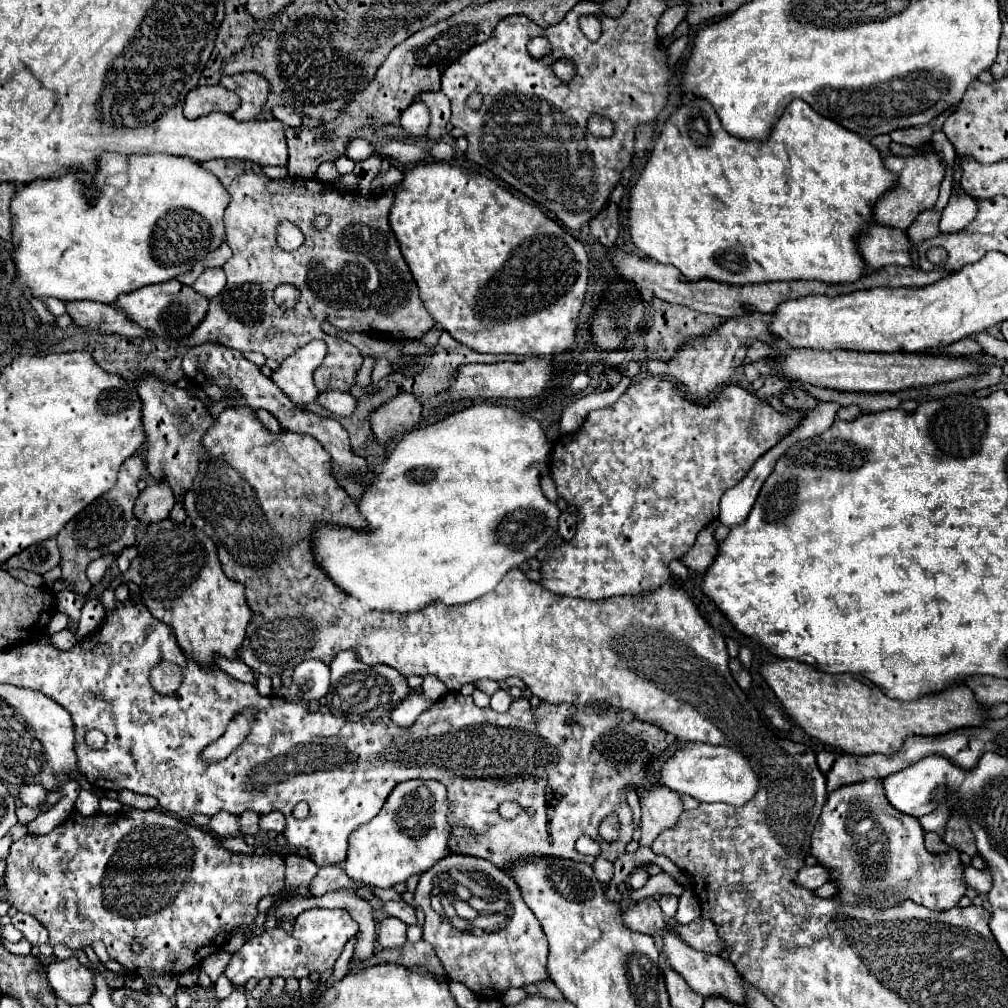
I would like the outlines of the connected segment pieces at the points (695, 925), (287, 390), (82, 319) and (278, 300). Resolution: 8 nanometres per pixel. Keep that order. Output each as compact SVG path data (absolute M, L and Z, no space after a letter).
M694 919L688 925L676 925L674 927L680 937L684 937L684 941L688 945L692 945L698 951L706 951L706 953L716 953L720 955L722 951L726 951L724 941L720 939L716 925L712 925L712 921L704 921L704 919Z
M312 341L306 347L292 353L292 357L288 357L280 365L280 369L276 369L270 377L298 409L304 409L318 397L312 373L326 357L326 351L328 347L324 341Z
M74 301L66 303L66 309L72 321L80 327L98 329L104 333L118 333L130 339L150 337L144 327L136 325L122 309L116 309L114 305L100 305L96 301Z
M278 285L274 289L274 303L284 311L292 309L298 303L298 297L300 297L300 289L294 285Z

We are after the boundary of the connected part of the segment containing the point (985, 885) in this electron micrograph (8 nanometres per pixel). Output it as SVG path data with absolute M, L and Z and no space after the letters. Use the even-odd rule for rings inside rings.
M964 865L964 881L968 887L976 889L980 897L986 897L986 893L992 887L992 877L988 871L978 871L972 865Z

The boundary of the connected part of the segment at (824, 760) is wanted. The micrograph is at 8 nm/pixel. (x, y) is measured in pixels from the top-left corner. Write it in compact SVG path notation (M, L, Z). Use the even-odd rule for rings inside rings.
M820 751L818 753L818 767L820 767L820 771L828 773L828 769L834 763L834 759L836 759L836 753L832 753L832 751Z

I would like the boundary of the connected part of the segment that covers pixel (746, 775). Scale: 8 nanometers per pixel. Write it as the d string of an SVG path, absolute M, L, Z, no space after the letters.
M706 743L680 745L674 751L674 755L662 763L658 783L676 793L686 793L698 799L700 803L722 801L722 803L738 805L738 807L750 801L758 787L756 773L752 771L748 761L740 753L728 747L716 747L716 745L706 745Z

